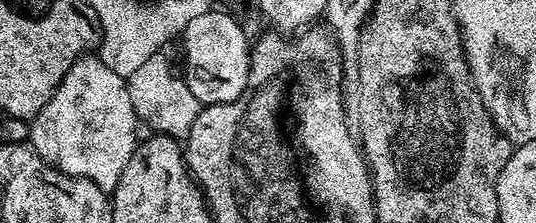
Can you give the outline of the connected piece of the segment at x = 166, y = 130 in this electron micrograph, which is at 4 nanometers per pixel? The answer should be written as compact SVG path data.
M160 51L152 54L143 61L134 73L126 78L128 93L132 108L140 122L145 122L151 127L152 132L167 134L176 139L184 139L189 135L195 118L201 112L203 104L191 92L182 76L173 73L166 52Z

